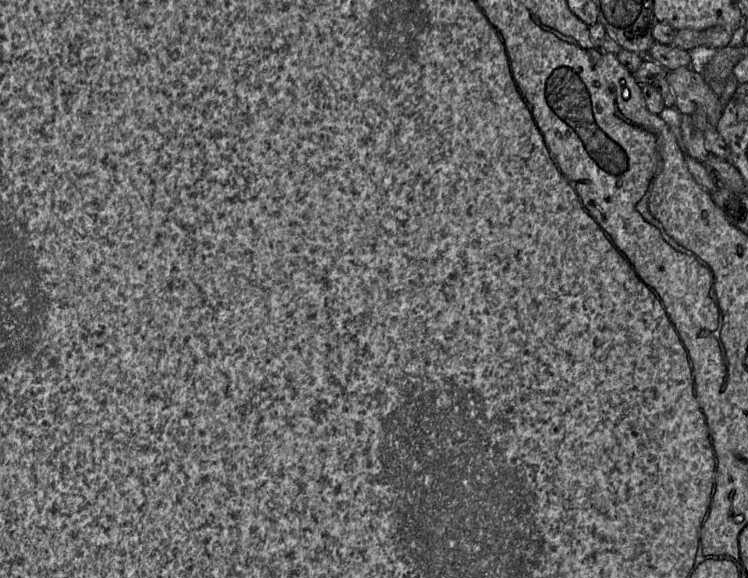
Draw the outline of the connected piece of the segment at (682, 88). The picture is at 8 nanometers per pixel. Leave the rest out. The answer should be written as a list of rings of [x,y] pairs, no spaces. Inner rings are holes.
[[[680,67],[669,71],[666,79],[675,94],[674,107],[681,114],[692,115],[697,109],[703,109],[708,128],[717,127],[724,105],[701,73],[691,67]]]

